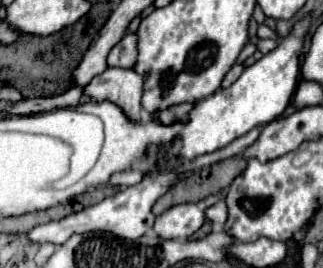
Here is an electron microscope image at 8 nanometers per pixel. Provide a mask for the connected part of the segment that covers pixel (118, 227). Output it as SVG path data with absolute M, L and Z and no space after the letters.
M148 173L142 183L134 185L134 187L128 187L128 189L122 189L118 191L114 197L106 197L104 201L92 205L92 207L86 207L74 215L68 215L60 221L50 221L46 225L38 225L34 227L30 233L28 233L28 239L32 243L64 243L68 241L74 233L90 233L90 231L110 231L110 233L116 233L118 237L124 237L124 239L138 239L142 237L154 223L154 213L152 213L152 205L156 203L156 199L160 195L166 193L166 189L176 183L178 177L176 175L170 175L170 173Z

